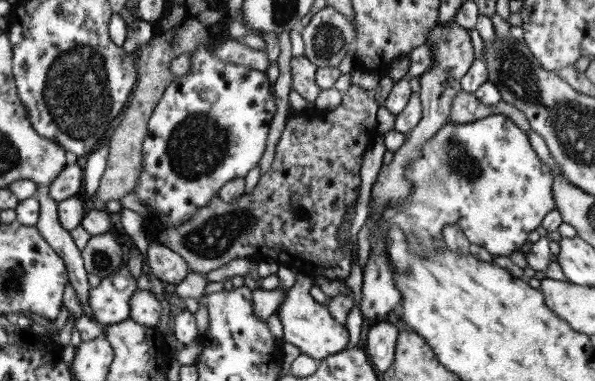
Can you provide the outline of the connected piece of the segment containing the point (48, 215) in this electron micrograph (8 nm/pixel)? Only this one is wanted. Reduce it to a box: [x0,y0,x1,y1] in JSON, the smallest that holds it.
[34,194,95,320]

